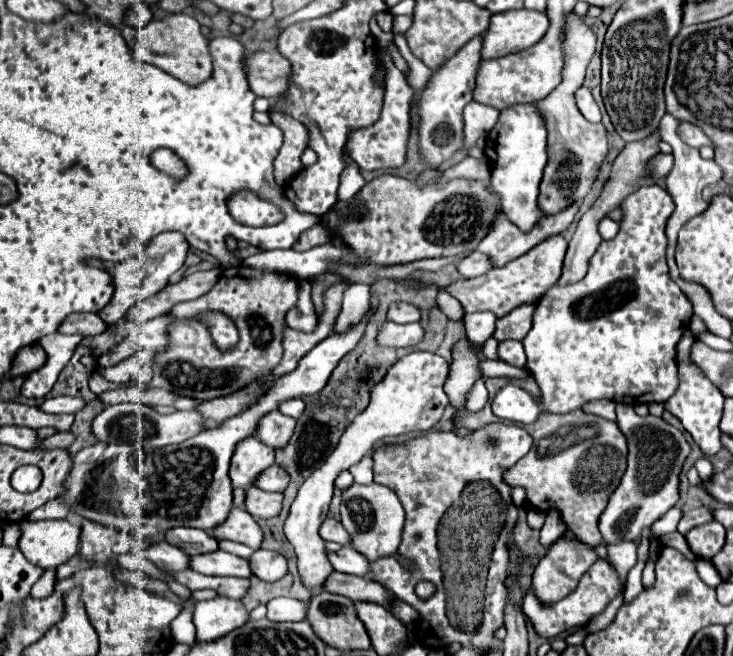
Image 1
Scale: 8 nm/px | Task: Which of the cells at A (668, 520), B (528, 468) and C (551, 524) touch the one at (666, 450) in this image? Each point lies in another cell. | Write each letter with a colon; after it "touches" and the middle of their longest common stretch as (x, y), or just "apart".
A: touches (662, 515)
B: touches (619, 482)
C: apart

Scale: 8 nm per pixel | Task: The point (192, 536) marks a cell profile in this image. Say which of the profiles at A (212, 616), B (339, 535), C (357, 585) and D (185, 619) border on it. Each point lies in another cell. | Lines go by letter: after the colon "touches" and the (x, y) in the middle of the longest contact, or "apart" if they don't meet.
A: apart
B: apart
C: apart
D: apart

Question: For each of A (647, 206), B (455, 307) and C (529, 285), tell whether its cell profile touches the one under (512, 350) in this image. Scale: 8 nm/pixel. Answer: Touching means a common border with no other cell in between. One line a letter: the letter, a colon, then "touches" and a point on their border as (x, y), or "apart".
A: touches (524, 352)
B: apart
C: apart

